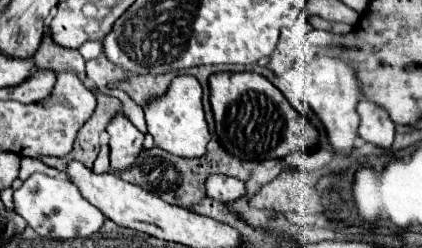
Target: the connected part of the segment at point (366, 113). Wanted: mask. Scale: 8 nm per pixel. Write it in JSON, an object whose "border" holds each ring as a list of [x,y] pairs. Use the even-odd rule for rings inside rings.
{"border":[[[360,100],[358,104],[358,114],[360,114],[360,126],[358,126],[358,134],[372,144],[390,148],[392,140],[394,140],[394,132],[396,132],[396,124],[390,122],[390,116],[386,114],[386,110],[374,102],[368,100]]]}

